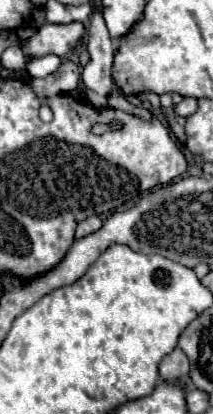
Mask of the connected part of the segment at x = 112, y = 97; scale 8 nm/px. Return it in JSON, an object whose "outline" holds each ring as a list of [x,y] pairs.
{"outline":[[[111,91],[109,95],[107,95],[107,103],[113,107],[113,109],[127,109],[129,113],[135,113],[135,115],[139,115],[139,117],[151,117],[151,113],[147,111],[147,109],[141,109],[141,107],[135,107],[121,91]]]}

